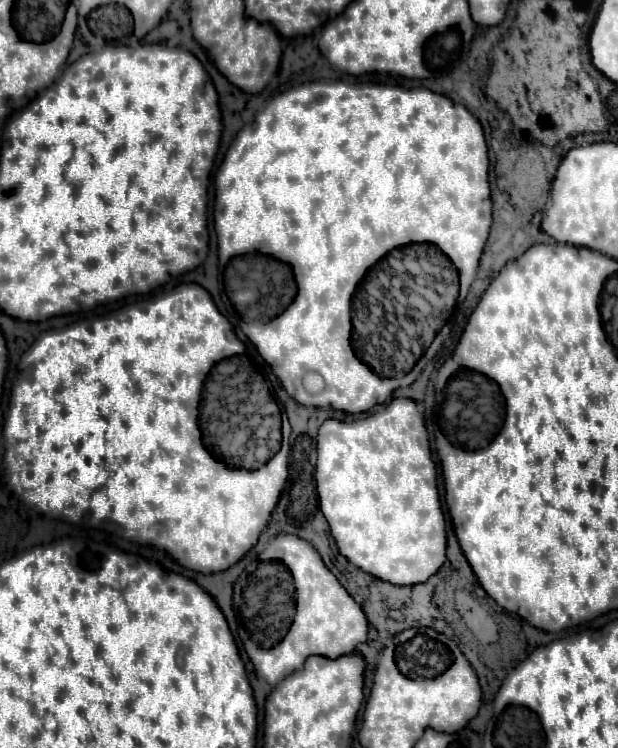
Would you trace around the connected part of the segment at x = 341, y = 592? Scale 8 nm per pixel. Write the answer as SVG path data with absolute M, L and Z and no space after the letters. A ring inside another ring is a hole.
M276 535L268 543L268 547L260 553L260 559L284 561L290 567L296 583L296 615L288 635L278 645L274 645L272 649L262 649L256 645L244 628L240 629L245 651L248 651L248 657L254 663L256 673L264 677L270 685L278 683L290 671L298 671L298 667L302 667L302 663L314 653L334 659L338 655L352 653L356 645L366 641L368 621L362 607L348 595L348 591L340 585L336 575L324 565L320 553L308 541L296 535ZM270 651L280 651L280 653L270 653Z

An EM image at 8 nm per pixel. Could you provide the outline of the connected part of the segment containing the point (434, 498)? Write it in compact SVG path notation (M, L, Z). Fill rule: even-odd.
M396 397L388 403L388 407L384 411L372 413L364 419L356 419L350 423L340 421L340 419L326 419L318 431L316 449L318 449L316 489L318 489L318 497L320 497L320 509L330 523L330 533L336 539L340 553L346 555L346 559L350 559L356 567L364 569L366 573L370 573L378 579L390 581L394 585L416 585L416 583L428 581L428 577L432 577L446 559L446 519L444 519L444 511L440 505L440 493L438 493L438 481L436 481L436 463L432 459L428 431L424 425L424 411L420 409L420 405L414 399Z

